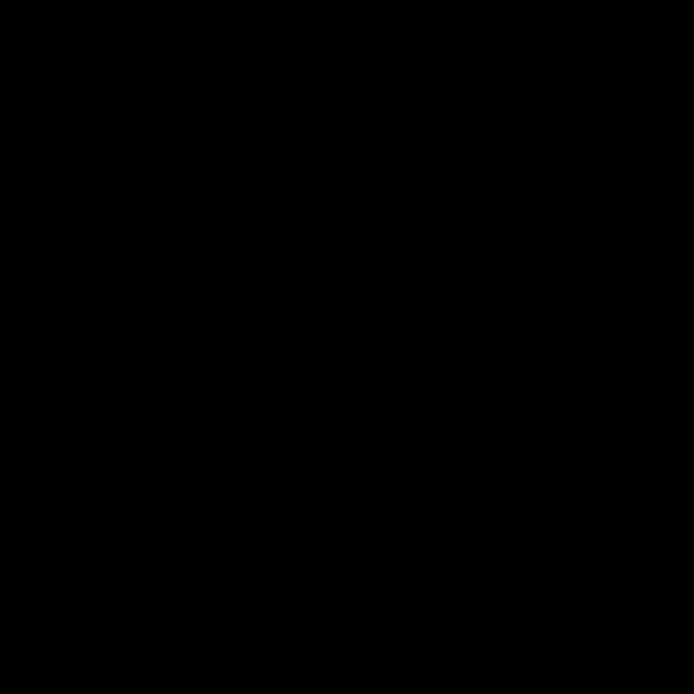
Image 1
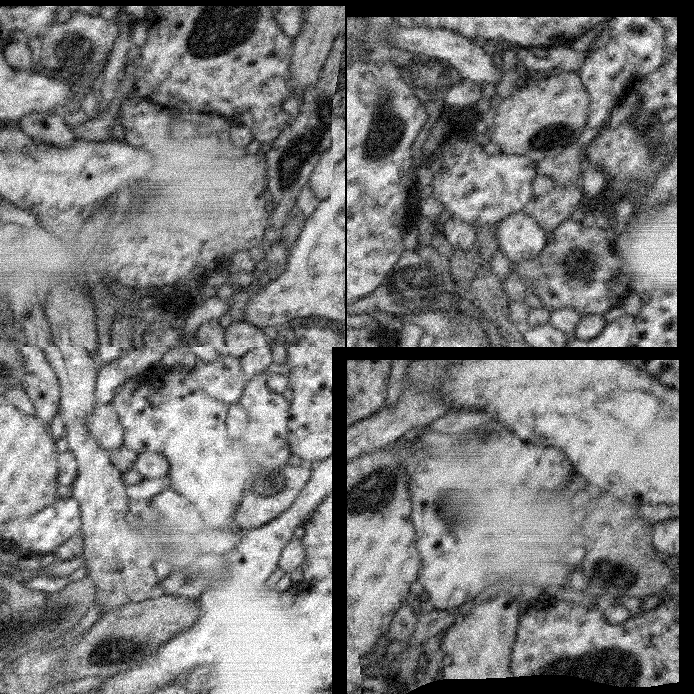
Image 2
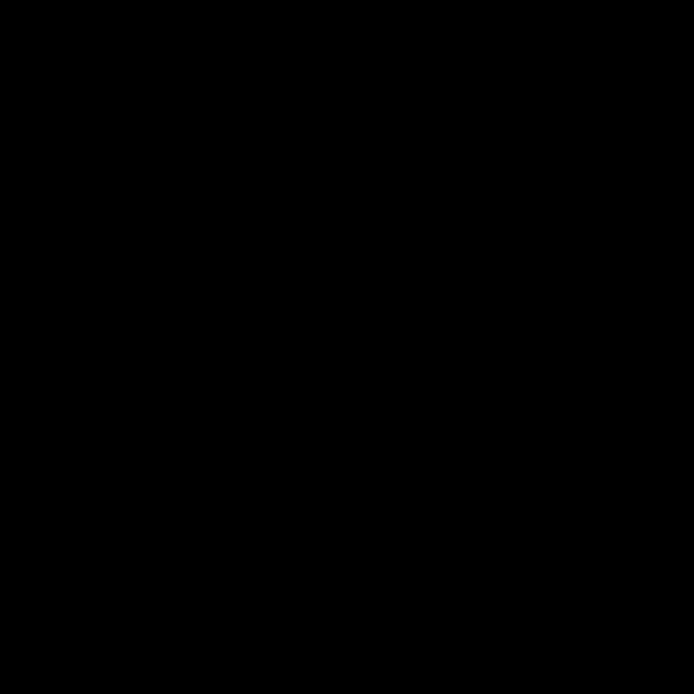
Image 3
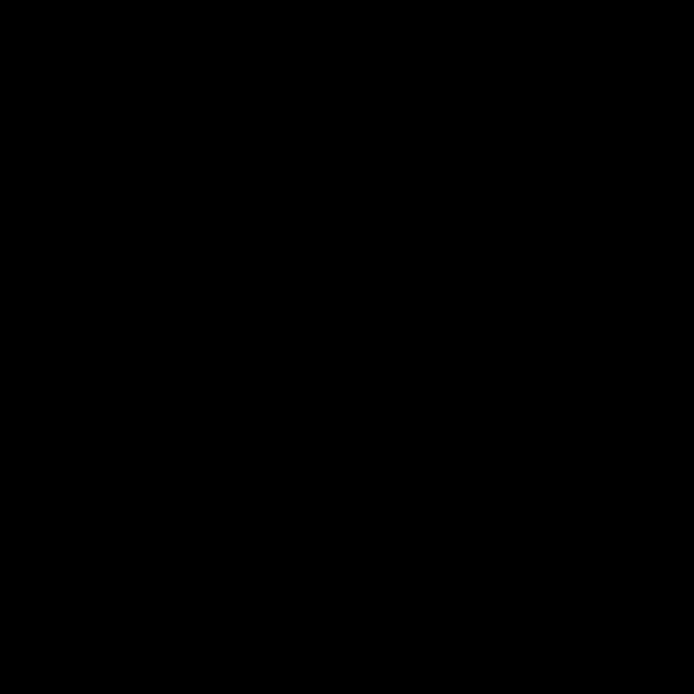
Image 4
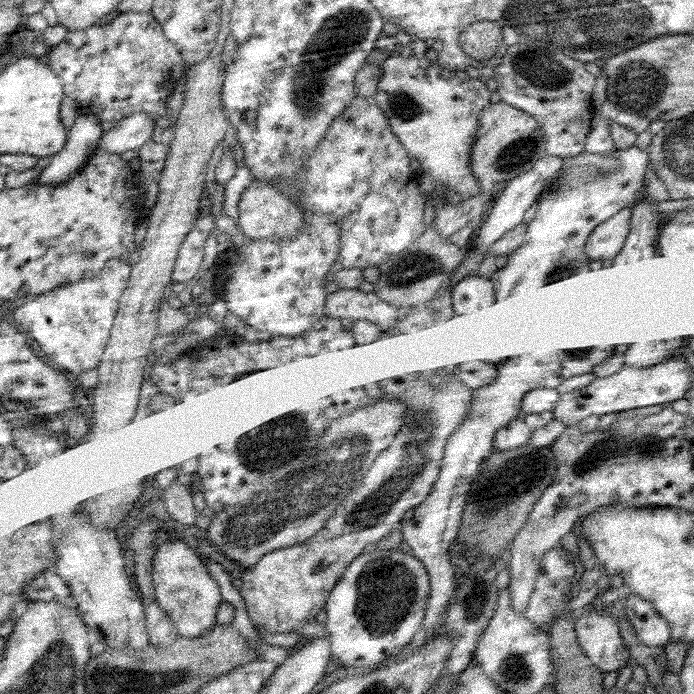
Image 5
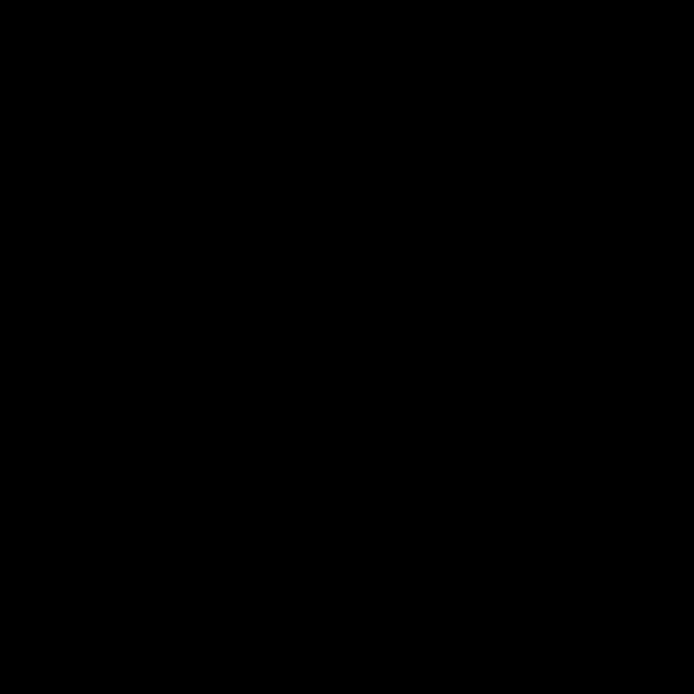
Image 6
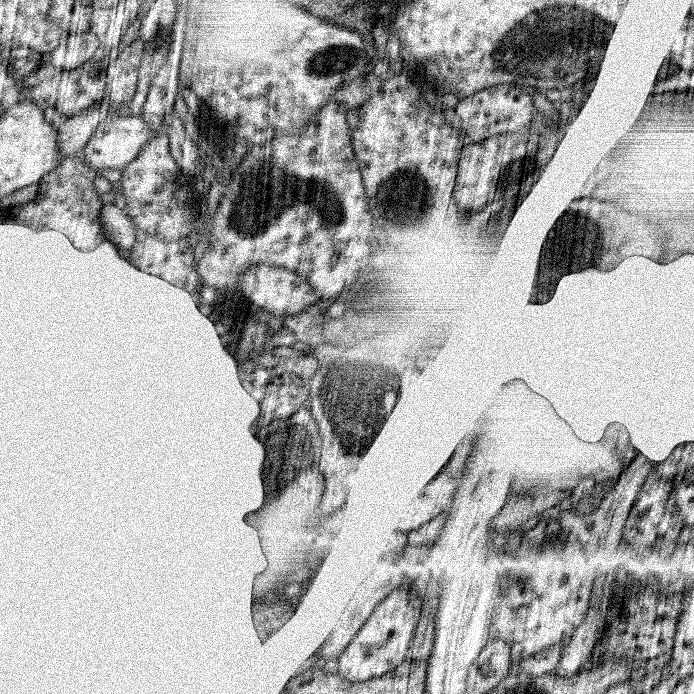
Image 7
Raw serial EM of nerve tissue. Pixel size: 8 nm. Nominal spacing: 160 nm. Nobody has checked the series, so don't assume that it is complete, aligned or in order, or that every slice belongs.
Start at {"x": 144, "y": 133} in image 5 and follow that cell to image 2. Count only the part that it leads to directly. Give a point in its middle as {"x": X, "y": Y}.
{"x": 61, "y": 186}

